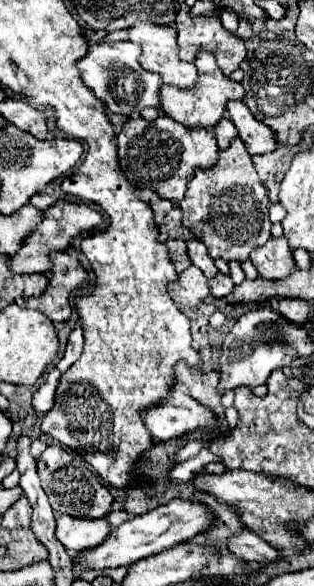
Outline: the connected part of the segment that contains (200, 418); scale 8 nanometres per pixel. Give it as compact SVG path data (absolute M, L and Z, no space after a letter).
M175 386L163 404L145 410L143 422L155 440L165 442L171 438L181 438L199 428L215 428L219 418L211 408L205 408L191 398L183 386Z

